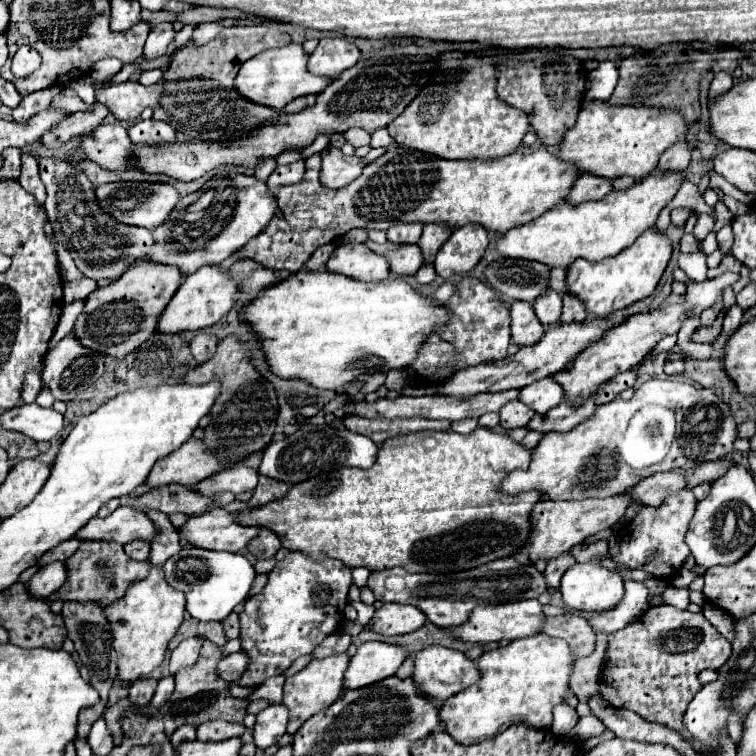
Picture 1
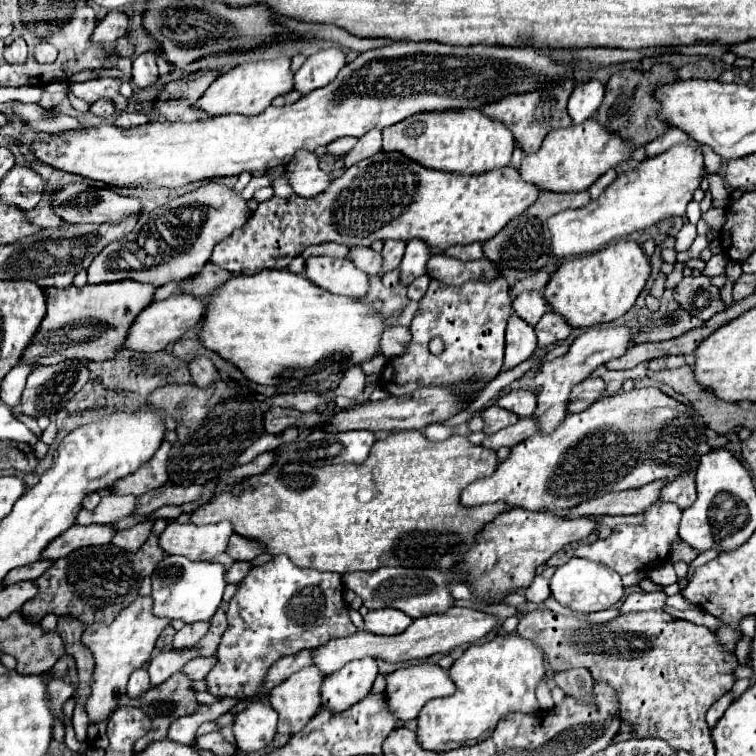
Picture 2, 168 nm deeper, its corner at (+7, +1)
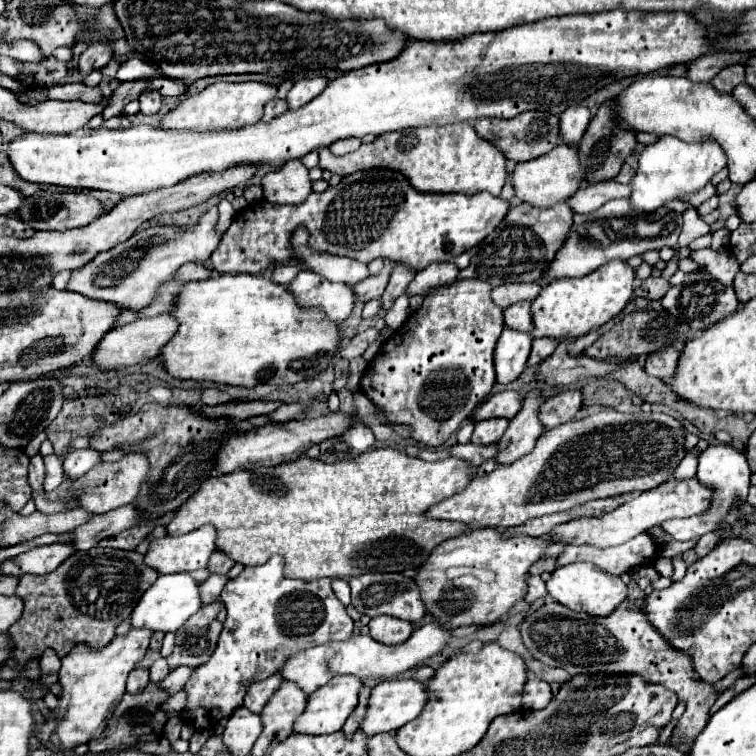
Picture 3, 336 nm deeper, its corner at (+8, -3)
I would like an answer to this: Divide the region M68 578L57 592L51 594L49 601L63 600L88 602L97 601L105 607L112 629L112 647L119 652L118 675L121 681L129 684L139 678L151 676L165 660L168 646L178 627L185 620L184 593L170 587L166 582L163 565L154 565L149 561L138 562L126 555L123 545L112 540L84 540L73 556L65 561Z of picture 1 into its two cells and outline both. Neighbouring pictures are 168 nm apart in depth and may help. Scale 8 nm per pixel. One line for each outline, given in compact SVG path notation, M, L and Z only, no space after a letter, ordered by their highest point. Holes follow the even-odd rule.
M84 540L65 564L68 568L67 582L47 598L49 601L97 601L101 606L108 607L124 596L131 582L144 579L149 572L149 561L131 560L123 545L112 540Z
M149 563L148 575L131 582L122 598L105 607L105 613L112 629L112 647L120 654L119 678L129 684L151 676L165 660L169 643L185 620L185 597L166 582L163 565Z

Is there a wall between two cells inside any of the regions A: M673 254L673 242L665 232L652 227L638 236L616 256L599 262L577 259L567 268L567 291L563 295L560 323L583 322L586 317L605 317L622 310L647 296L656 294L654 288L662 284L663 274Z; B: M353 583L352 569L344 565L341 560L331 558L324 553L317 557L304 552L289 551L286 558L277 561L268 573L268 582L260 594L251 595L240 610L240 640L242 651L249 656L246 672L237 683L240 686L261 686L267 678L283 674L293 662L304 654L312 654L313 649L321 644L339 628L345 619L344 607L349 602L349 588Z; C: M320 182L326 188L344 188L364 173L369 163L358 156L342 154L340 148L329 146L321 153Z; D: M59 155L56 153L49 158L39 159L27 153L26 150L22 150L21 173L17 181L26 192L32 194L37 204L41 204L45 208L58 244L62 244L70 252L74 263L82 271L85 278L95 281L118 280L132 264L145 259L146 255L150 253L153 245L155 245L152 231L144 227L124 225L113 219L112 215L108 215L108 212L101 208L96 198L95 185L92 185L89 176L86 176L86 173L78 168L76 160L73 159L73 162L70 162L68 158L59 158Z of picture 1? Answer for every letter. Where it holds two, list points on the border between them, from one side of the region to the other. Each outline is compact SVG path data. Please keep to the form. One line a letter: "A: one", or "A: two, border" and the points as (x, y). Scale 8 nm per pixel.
A: two, border (566, 291), (575, 294), (583, 302), (588, 315)
B: one
C: one
D: two, border (39, 159), (39, 177), (46, 193), (43, 205)

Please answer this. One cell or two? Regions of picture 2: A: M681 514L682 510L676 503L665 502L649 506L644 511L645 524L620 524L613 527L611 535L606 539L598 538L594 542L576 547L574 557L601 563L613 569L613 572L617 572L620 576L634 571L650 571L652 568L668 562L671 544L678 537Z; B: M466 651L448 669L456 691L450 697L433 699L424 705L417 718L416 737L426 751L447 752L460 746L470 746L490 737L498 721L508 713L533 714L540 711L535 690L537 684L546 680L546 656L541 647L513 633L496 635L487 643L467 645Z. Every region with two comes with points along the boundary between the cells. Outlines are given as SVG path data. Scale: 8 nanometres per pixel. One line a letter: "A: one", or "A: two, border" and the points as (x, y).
A: one
B: one

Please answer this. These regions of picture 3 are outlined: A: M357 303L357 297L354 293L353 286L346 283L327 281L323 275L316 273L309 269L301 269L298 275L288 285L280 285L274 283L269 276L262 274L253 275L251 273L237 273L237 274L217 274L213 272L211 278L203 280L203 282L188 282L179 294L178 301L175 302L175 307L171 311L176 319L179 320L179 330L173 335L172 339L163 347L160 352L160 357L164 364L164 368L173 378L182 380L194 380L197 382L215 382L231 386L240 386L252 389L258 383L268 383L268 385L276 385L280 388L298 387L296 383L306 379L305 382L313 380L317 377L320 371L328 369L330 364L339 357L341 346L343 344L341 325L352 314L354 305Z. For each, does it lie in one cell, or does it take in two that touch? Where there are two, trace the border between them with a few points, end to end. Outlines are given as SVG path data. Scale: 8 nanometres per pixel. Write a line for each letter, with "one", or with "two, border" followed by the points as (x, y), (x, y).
A: two, border (288, 285), (287, 288), (301, 304), (317, 305), (330, 319), (341, 324)

